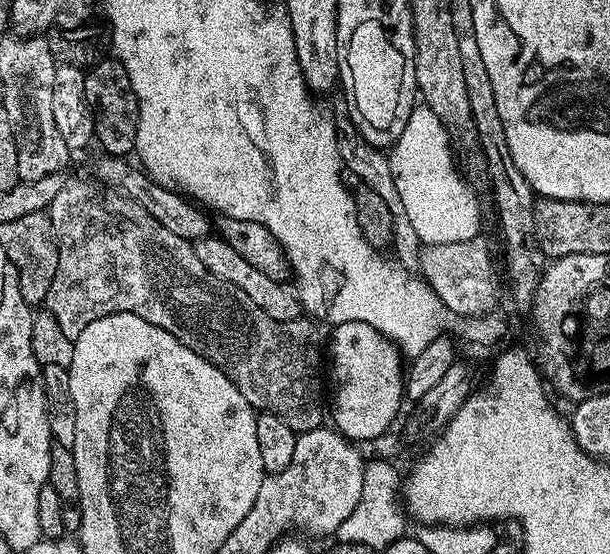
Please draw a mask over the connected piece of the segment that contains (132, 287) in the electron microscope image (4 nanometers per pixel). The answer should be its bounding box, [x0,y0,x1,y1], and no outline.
[44,177,324,434]

